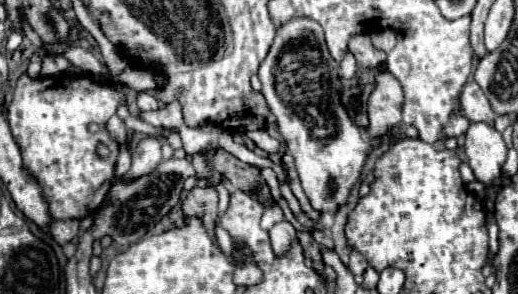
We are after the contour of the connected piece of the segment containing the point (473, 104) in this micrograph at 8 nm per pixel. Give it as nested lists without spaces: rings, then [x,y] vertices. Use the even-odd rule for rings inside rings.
[[[469,81],[463,87],[461,105],[463,105],[465,117],[469,117],[473,123],[479,123],[481,121],[481,123],[487,123],[487,125],[493,127],[497,115],[493,113],[489,99],[485,97],[485,93],[479,89],[479,85],[475,81]]]

